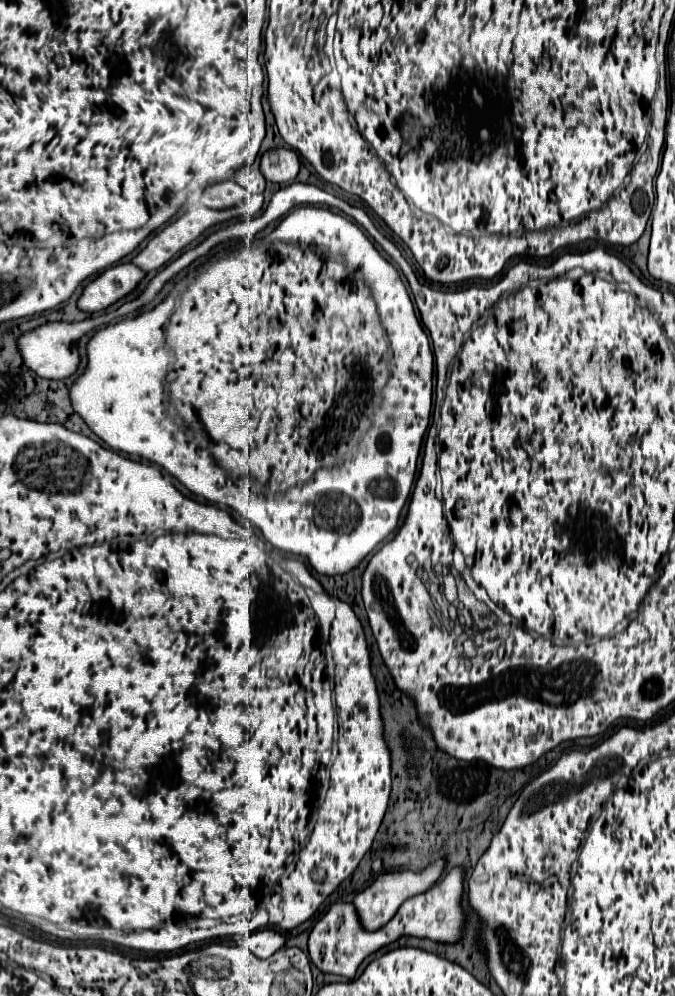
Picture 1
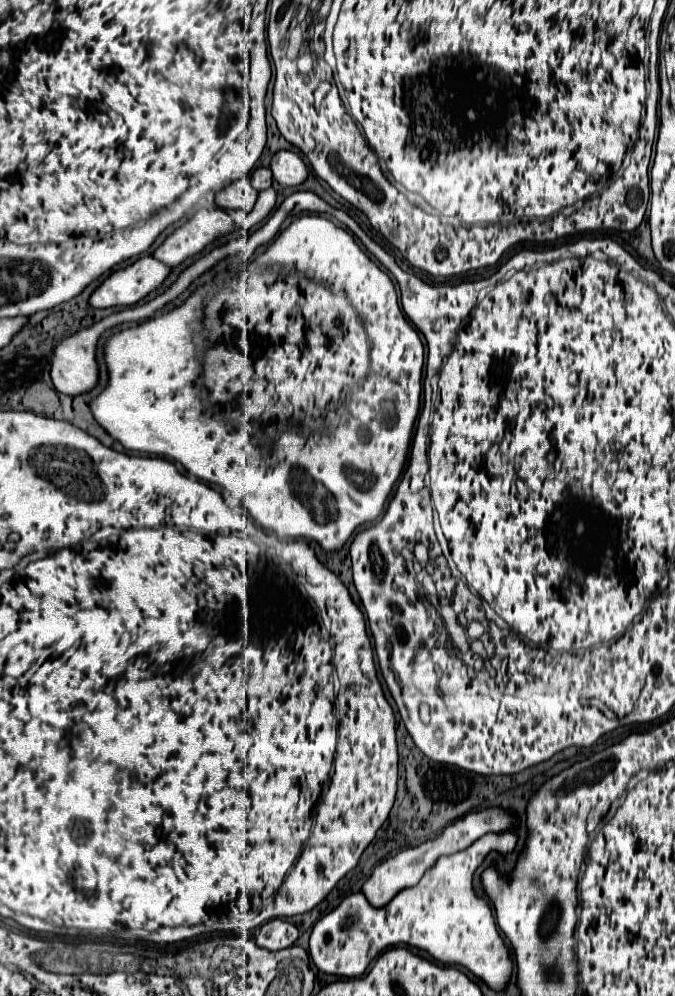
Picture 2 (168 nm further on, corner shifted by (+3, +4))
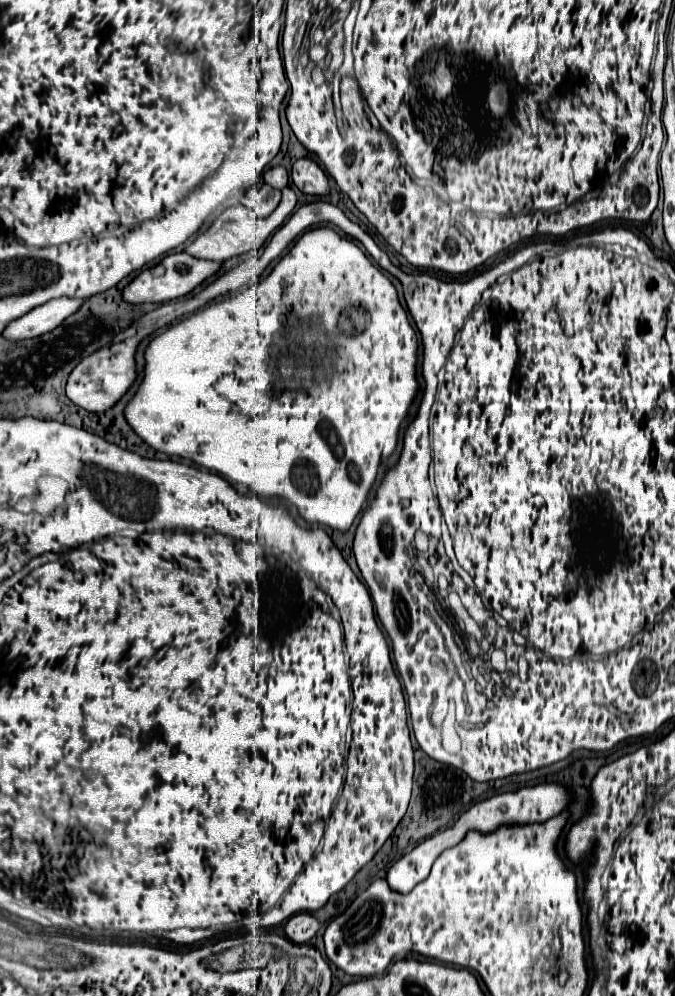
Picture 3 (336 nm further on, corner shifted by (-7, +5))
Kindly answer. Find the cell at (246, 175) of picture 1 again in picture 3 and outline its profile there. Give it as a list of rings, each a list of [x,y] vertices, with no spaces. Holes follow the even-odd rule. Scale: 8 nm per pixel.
[[[271,167],[265,173],[265,183],[269,183],[275,189],[283,189],[289,185],[289,173],[285,167]]]

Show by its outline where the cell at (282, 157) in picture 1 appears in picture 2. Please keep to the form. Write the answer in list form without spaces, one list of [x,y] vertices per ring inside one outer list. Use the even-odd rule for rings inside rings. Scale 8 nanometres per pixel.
[[[279,150],[273,156],[269,168],[273,172],[273,178],[281,186],[297,186],[307,178],[305,162],[295,152],[289,152],[289,150]]]

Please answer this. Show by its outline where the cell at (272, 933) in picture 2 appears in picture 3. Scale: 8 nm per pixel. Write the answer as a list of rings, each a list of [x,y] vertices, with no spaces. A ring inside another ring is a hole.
[[[297,913],[285,925],[285,935],[293,943],[307,943],[307,941],[311,941],[315,937],[317,931],[319,931],[317,919],[311,913]]]

